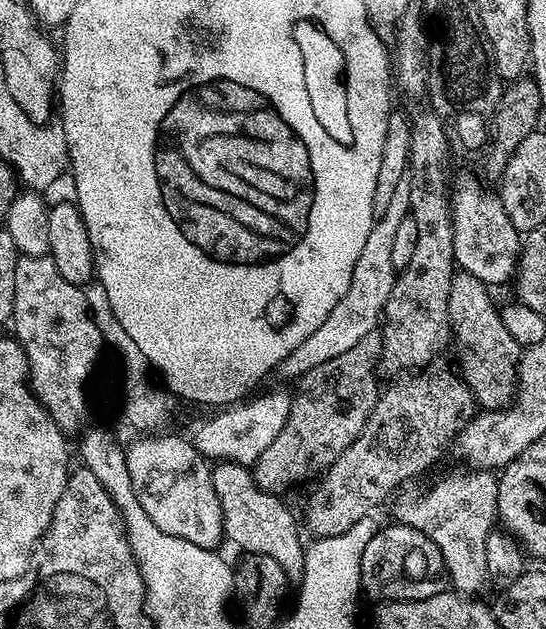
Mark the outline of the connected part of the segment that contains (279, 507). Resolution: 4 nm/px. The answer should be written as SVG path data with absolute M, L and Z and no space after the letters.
M217 462L212 467L214 489L222 505L224 534L227 542L241 547L241 552L250 555L269 555L282 565L289 581L304 578L305 540L300 540L296 519L279 495L272 495L256 484L256 476L247 466L240 463Z

